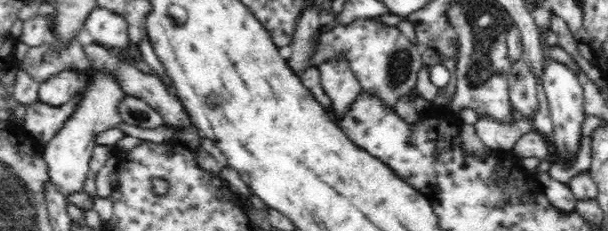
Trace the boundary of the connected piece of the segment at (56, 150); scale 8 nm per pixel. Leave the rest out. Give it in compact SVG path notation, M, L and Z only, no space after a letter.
M99 71L99 74L91 78L89 90L85 92L85 98L80 100L77 112L71 116L71 120L65 122L65 126L57 132L57 136L45 146L42 156L48 164L48 175L51 182L57 185L57 193L63 195L67 202L70 203L69 195L83 192L93 148L95 148L95 136L122 121L117 108L120 107L121 100L124 100L126 95L117 83L117 79Z

